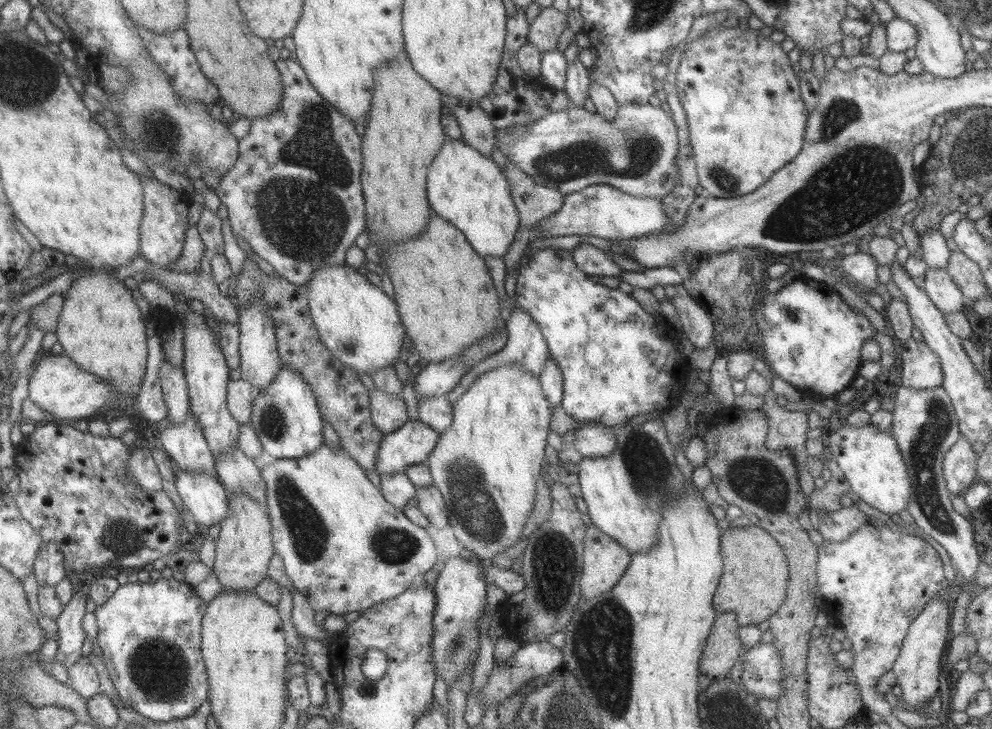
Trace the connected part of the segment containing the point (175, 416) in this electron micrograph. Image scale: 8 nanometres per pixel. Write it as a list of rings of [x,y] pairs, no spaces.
[[[163,359],[159,366],[158,376],[164,398],[163,402],[167,407],[165,418],[172,427],[179,425],[189,410],[184,371],[181,367],[172,366]]]

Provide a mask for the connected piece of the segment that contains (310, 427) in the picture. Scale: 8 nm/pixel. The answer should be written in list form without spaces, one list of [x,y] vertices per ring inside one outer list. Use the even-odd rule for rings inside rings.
[[[280,363],[275,377],[263,389],[255,390],[251,403],[251,422],[262,450],[276,459],[303,457],[319,449],[323,443],[323,419],[316,395],[301,374]]]

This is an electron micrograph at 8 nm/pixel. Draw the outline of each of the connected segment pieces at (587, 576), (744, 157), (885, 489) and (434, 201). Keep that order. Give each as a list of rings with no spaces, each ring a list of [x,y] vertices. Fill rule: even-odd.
[[[591,524],[585,529],[582,550],[581,600],[611,589],[623,576],[630,561],[627,549]]]
[[[709,28],[704,34],[701,34],[695,39],[691,39],[685,47],[685,51],[681,53],[681,62],[677,67],[677,96],[679,102],[685,112],[687,120],[687,128],[689,128],[689,144],[696,166],[696,174],[698,184],[703,188],[704,193],[714,196],[715,198],[731,198],[741,196],[748,192],[753,192],[756,188],[763,185],[772,174],[785,166],[790,160],[793,160],[799,154],[803,144],[804,130],[808,112],[805,109],[805,104],[799,97],[799,81],[795,76],[787,53],[783,52],[779,43],[775,43],[769,39],[767,31],[756,31],[748,28]]]
[[[870,422],[861,427],[849,425],[836,431],[826,431],[825,441],[826,448],[843,471],[850,490],[858,500],[889,516],[906,510],[911,498],[909,475],[895,439],[889,431],[879,431]]]
[[[445,138],[437,155],[427,167],[425,190],[431,212],[437,213],[439,217],[443,217],[445,221],[453,224],[453,227],[459,229],[478,256],[482,258],[504,256],[514,240],[519,216],[513,199],[510,197],[507,179],[490,156],[485,157],[479,154],[477,149],[467,145],[461,139]]]

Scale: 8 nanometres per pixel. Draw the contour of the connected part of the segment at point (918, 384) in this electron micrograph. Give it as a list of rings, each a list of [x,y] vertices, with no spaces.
[[[909,337],[902,341],[901,383],[911,388],[937,388],[943,374],[937,355],[925,344]]]

